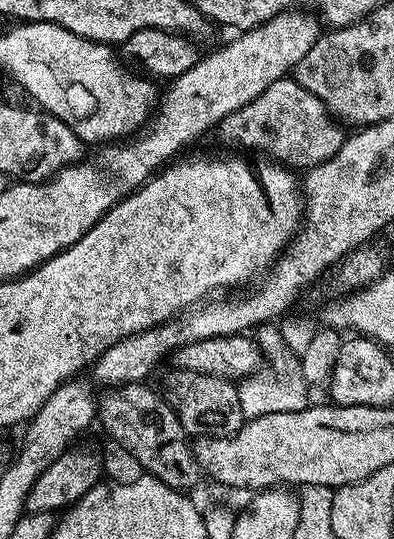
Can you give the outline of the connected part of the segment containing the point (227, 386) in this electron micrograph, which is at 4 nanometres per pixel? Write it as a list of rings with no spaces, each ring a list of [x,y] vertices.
[[[176,369],[164,381],[164,401],[178,415],[184,432],[193,438],[229,437],[237,433],[246,420],[242,403],[238,399],[237,382],[228,381],[218,375],[191,373],[188,369]]]

